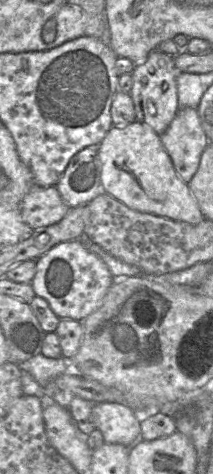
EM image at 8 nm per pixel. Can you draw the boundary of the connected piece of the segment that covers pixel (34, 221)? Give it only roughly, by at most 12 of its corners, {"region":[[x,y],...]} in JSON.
{"region":[[35,184],[21,215],[32,229],[62,220],[69,209],[55,186]]}

